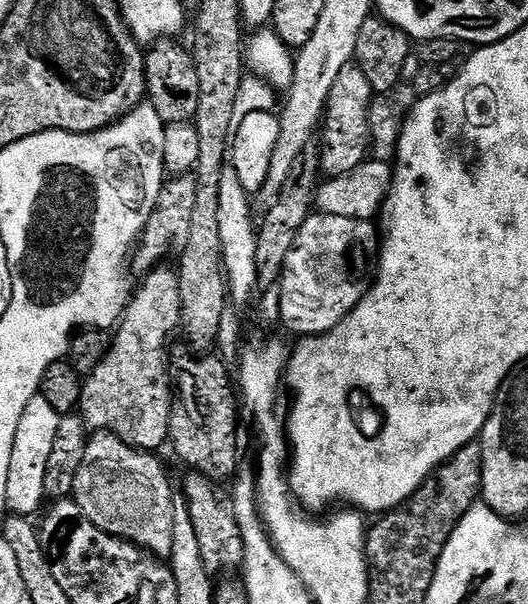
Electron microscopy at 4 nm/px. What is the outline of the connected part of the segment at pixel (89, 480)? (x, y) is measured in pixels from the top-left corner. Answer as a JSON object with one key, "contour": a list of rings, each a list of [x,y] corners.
{"contour":[[[96,433],[77,468],[73,501],[101,532],[124,538],[156,556],[167,556],[177,545],[175,506],[171,503],[171,482],[155,457],[125,444],[116,434]]]}

